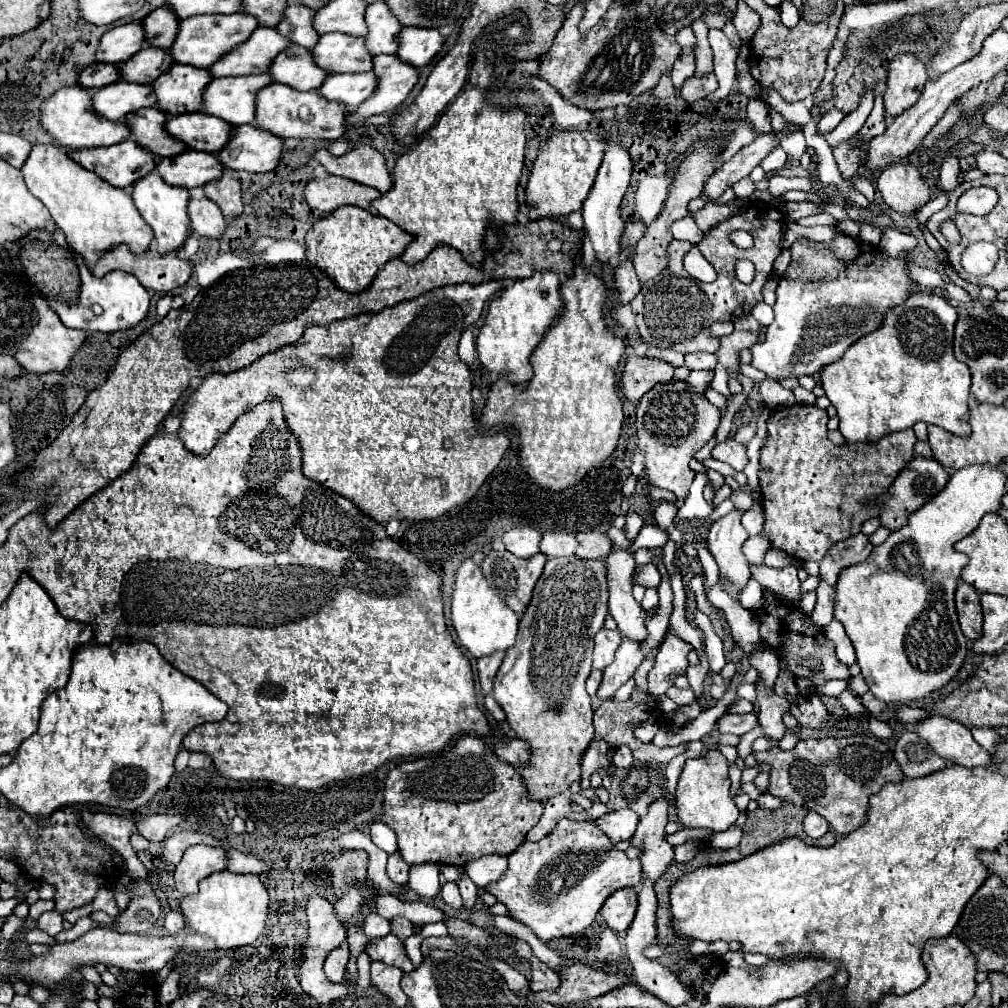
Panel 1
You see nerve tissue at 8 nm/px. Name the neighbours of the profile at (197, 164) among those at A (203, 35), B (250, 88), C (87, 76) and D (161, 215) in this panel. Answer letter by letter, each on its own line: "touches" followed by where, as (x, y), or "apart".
A: apart
B: apart
C: apart
D: touches (169, 183)

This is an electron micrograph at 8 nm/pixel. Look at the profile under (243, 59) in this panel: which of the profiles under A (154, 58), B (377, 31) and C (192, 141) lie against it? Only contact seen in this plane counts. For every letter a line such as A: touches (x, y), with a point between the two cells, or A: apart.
A: apart
B: apart
C: apart

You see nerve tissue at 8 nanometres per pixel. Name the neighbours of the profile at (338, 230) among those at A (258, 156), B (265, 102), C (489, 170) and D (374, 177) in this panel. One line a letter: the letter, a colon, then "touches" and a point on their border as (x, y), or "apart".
A: apart
B: apart
C: touches (399, 228)
D: apart

